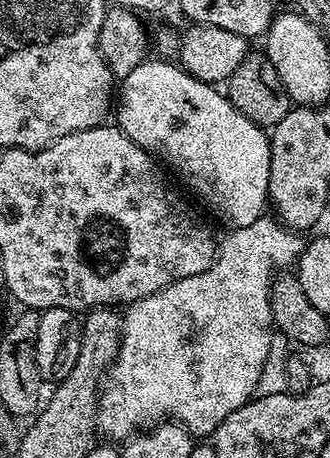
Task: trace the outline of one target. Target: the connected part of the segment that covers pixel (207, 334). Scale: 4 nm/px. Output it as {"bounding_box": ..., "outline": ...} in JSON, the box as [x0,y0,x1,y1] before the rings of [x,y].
{"bounding_box":[97,215,304,442],"outline":[[[264,215],[260,219],[256,219],[256,223],[248,223],[248,227],[233,230],[229,235],[231,237],[226,237],[223,241],[221,238],[216,249],[216,256],[209,269],[205,269],[200,275],[180,279],[158,293],[153,293],[144,299],[133,302],[125,310],[122,319],[122,341],[118,345],[118,354],[110,365],[98,394],[97,428],[101,432],[103,429],[108,436],[115,437],[115,439],[110,438],[115,442],[125,442],[139,431],[145,431],[159,423],[169,422],[171,419],[185,425],[186,430],[195,438],[206,439],[218,430],[220,423],[224,423],[224,419],[228,419],[228,415],[232,415],[232,411],[244,407],[246,402],[255,396],[261,372],[264,371],[265,361],[268,359],[270,346],[276,338],[272,303],[270,302],[270,286],[276,280],[274,269],[286,271],[297,262],[298,256],[301,255],[304,248],[304,237],[301,232],[286,228],[281,221],[270,215]]]}

